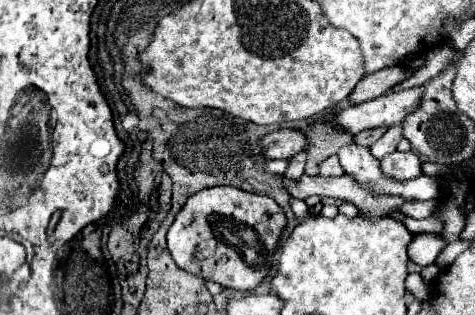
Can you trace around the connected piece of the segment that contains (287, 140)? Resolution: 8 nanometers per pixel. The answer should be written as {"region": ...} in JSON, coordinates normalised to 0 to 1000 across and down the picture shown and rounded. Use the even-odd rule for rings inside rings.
{"region":[[[596,406],[549,444],[562,502],[617,502],[646,470],[646,425],[621,406]]]}

